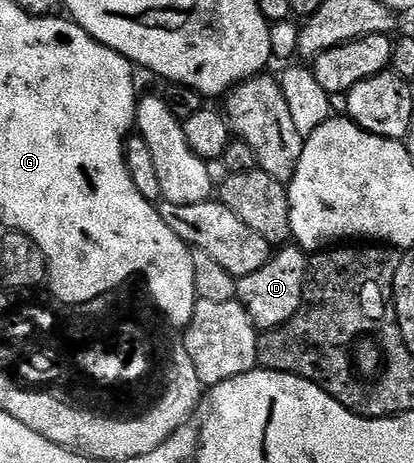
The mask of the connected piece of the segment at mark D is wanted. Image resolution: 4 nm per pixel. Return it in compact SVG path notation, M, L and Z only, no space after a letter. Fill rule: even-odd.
M283 245L272 254L268 263L257 269L257 273L249 273L238 280L237 299L260 332L273 331L282 327L284 323L290 323L296 315L300 314L308 286L308 256L298 245Z

